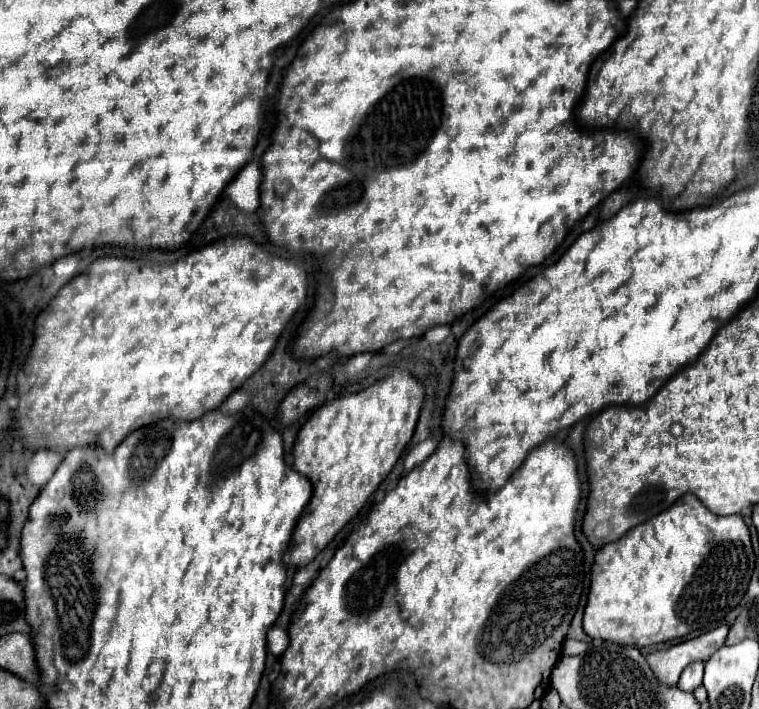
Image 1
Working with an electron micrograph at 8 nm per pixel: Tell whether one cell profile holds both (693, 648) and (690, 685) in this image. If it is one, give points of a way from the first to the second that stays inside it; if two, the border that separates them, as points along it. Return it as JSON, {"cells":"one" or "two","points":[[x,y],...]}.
{"cells":"two","points":[[677,686],[682,671],[684,671],[684,669],[686,669],[686,667],[688,667],[690,663],[695,663],[696,661],[705,662]]}

